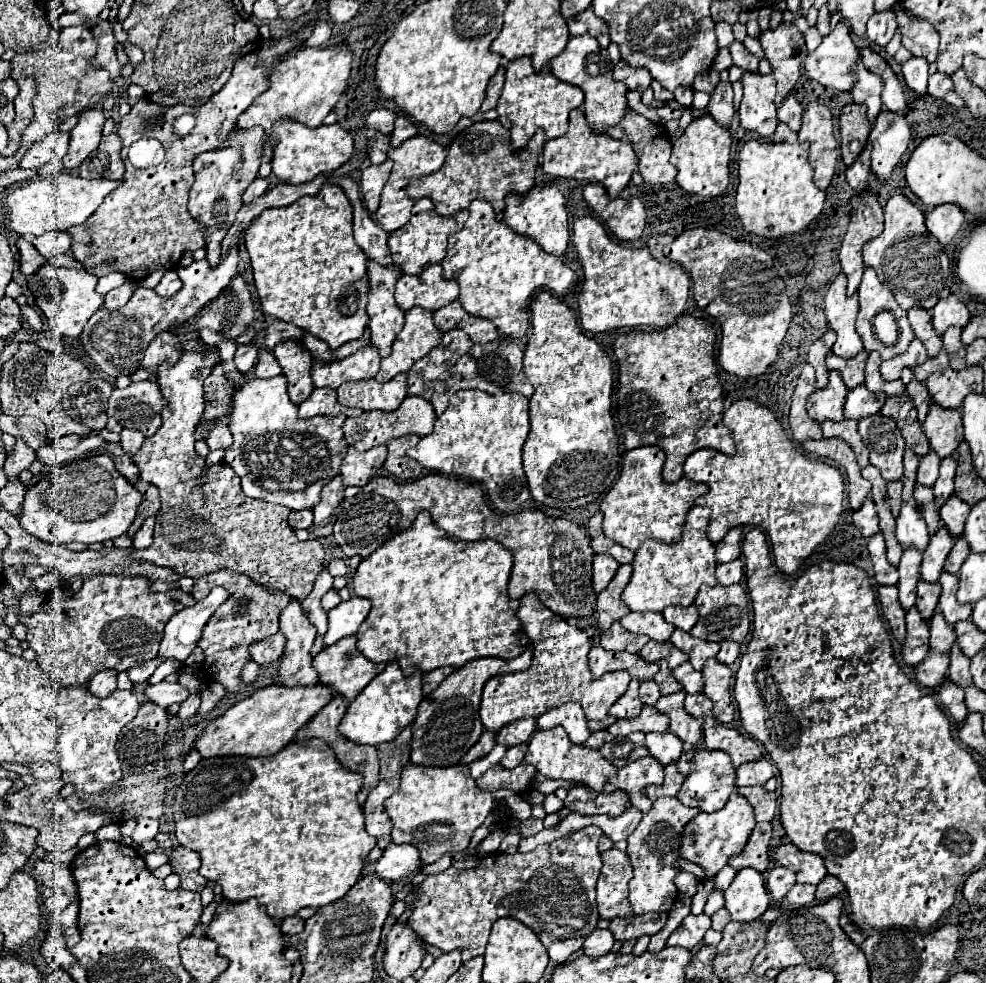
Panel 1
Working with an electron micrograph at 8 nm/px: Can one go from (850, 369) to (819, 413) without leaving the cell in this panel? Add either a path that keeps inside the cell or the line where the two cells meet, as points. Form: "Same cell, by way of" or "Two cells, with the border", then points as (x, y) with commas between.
Two cells, with the border (829, 371), (837, 370), (841, 374), (842, 380), (844, 381), (844, 384), (849, 388), (849, 390)

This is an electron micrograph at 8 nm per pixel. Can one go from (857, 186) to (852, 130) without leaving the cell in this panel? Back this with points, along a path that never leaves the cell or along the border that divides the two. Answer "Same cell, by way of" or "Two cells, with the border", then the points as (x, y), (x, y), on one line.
Two cells, with the border (848, 167), (850, 167), (856, 161), (856, 158), (858, 158), (858, 156), (862, 153), (862, 150), (864, 150), (864, 148), (868, 144)

